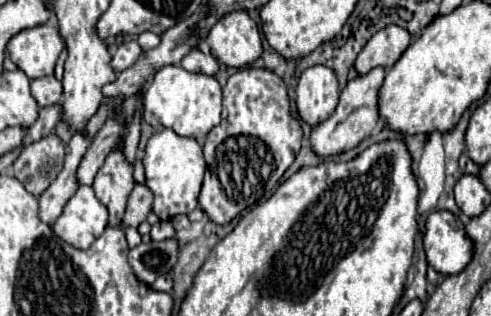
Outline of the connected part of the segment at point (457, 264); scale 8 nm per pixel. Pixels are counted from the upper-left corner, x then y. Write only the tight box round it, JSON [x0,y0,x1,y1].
[425,211,471,275]

